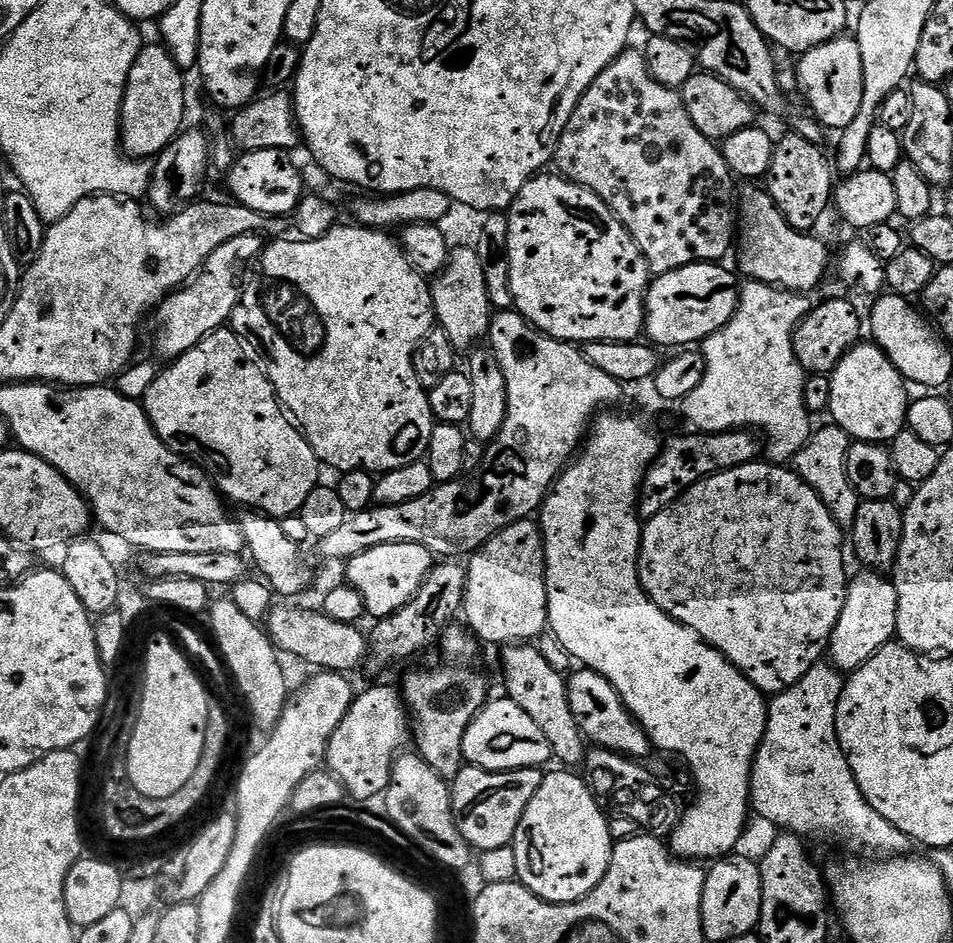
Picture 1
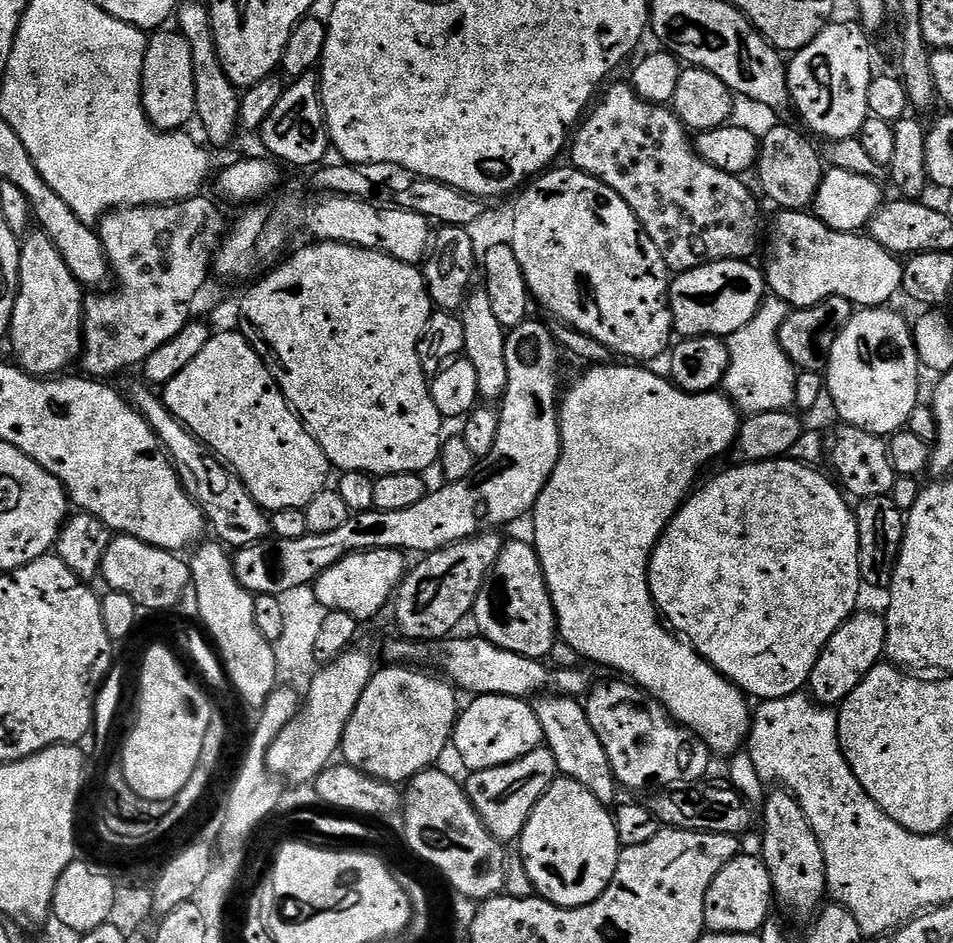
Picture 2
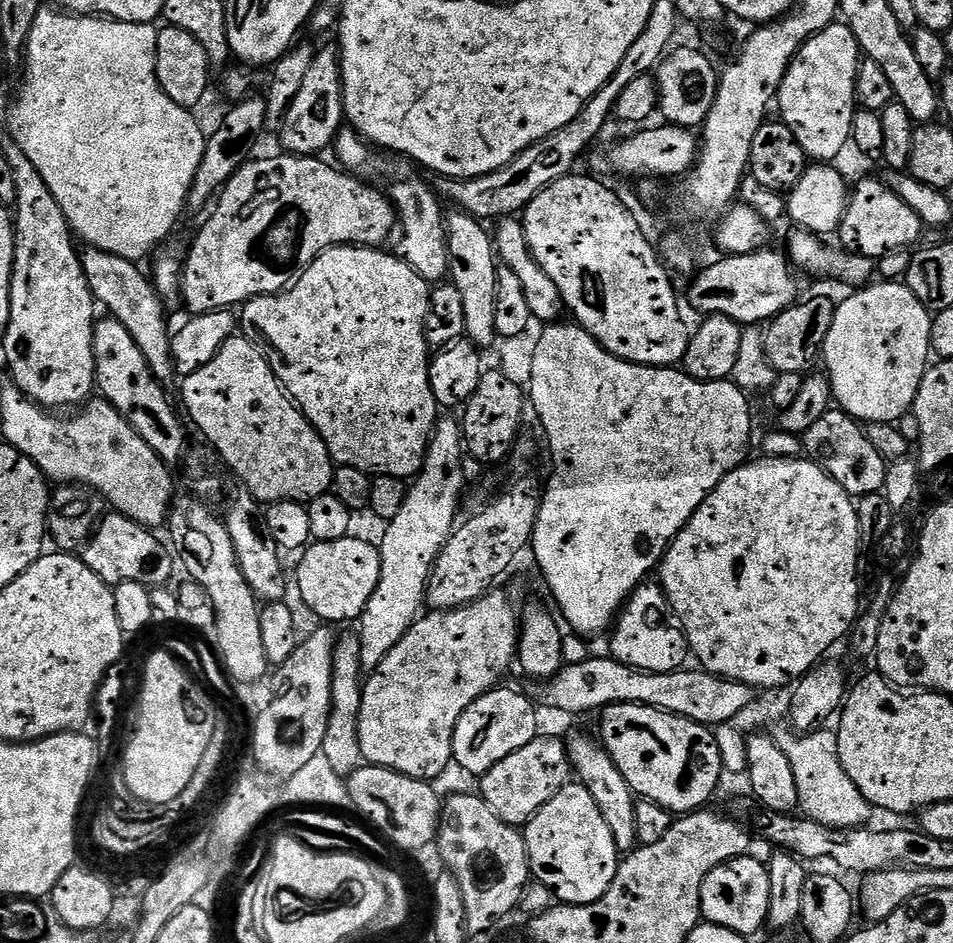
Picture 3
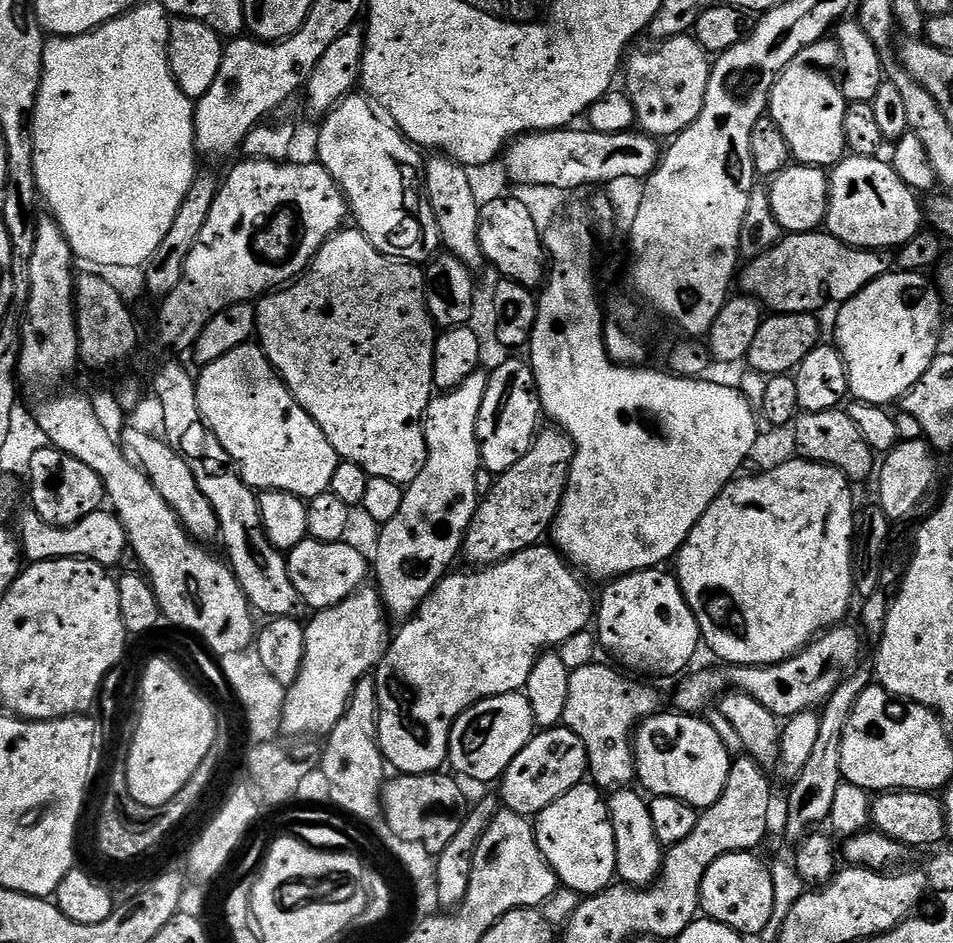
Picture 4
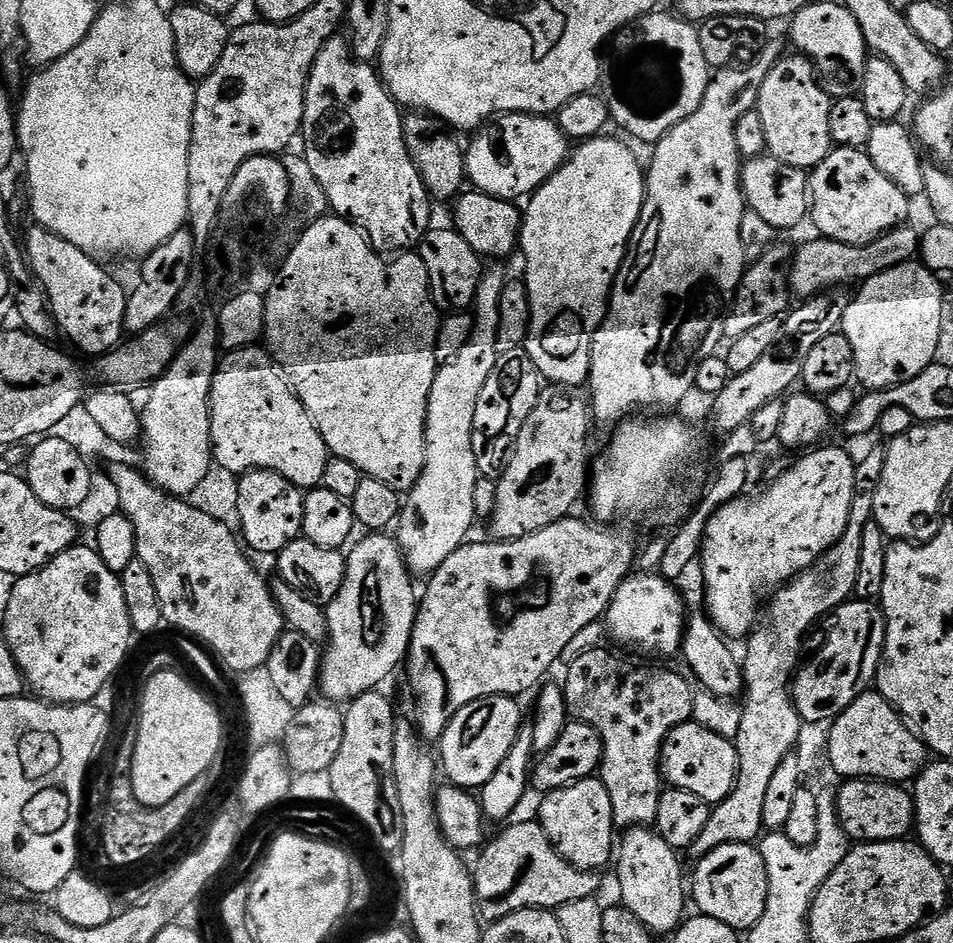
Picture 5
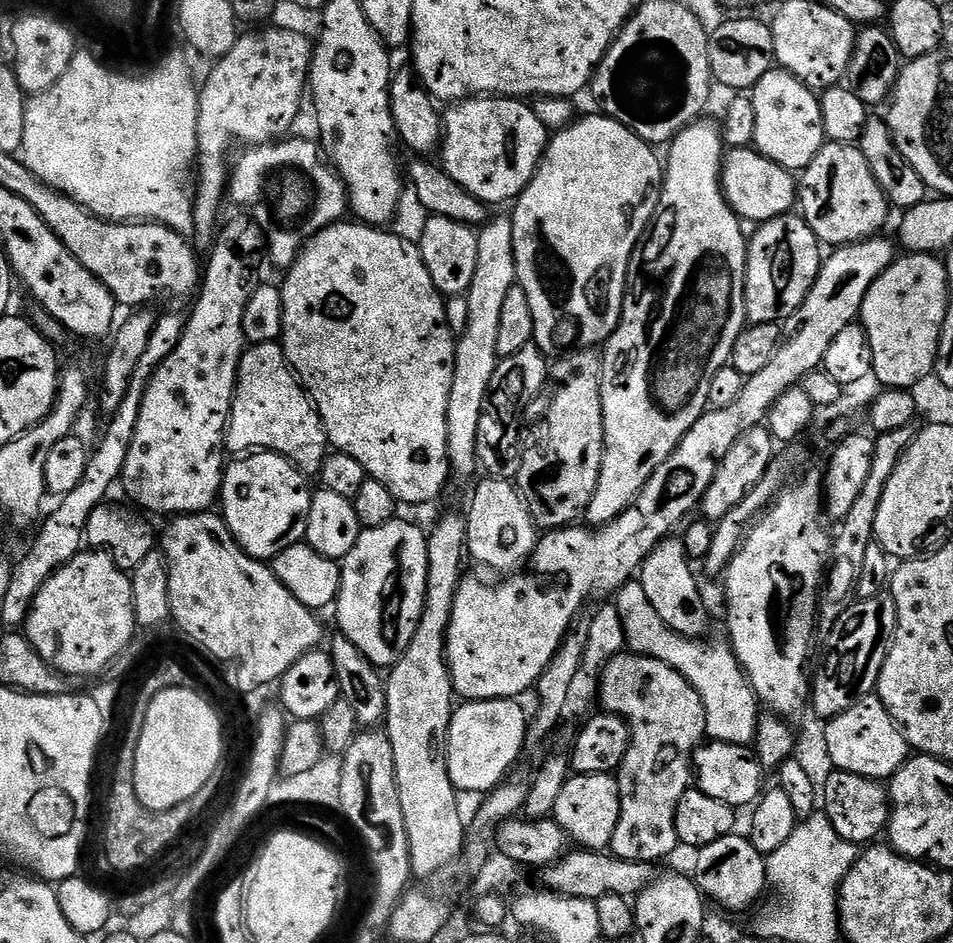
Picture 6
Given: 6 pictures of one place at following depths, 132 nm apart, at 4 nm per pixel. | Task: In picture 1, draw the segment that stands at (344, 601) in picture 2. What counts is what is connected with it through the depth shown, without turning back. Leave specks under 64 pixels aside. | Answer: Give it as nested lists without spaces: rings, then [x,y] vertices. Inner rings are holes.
[[[398,542],[374,546],[362,554],[353,556],[347,561],[347,581],[362,596],[364,611],[369,617],[383,618],[393,616],[406,606],[418,594],[422,582],[434,567],[434,557],[426,546],[418,546],[414,542]]]

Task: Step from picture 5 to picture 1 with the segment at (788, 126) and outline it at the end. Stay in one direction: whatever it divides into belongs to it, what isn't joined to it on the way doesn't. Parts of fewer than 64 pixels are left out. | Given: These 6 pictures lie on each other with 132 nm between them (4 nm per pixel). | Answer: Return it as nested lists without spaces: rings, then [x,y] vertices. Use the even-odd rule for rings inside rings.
[[[848,34],[838,36],[801,55],[798,62],[796,80],[812,107],[811,115],[828,130],[850,126],[861,109],[863,94],[862,53],[856,39]]]

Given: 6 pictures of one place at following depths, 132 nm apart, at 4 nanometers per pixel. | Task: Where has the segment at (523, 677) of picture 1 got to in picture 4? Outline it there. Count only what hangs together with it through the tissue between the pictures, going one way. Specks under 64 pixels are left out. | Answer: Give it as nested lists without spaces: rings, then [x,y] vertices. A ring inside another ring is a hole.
[[[629,786],[615,789],[607,797],[607,801],[614,826],[616,876],[633,888],[646,888],[660,875],[665,853],[665,849],[658,842],[658,834],[654,834],[654,821],[650,818],[648,800],[635,787]]]

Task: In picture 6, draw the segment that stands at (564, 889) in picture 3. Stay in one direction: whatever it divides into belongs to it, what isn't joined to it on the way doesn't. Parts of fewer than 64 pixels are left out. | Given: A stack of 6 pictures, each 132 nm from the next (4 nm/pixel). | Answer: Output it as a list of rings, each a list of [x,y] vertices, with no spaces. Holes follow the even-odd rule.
[[[607,772],[598,774],[569,775],[558,802],[554,802],[551,819],[567,834],[573,845],[584,850],[604,850],[611,845],[614,830],[618,826],[620,813],[620,791],[615,775]]]

